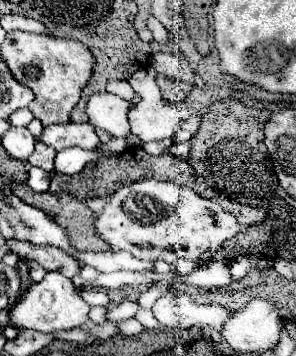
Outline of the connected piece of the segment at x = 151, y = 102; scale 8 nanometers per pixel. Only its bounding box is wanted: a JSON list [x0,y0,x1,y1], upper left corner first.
[128,67,178,145]

